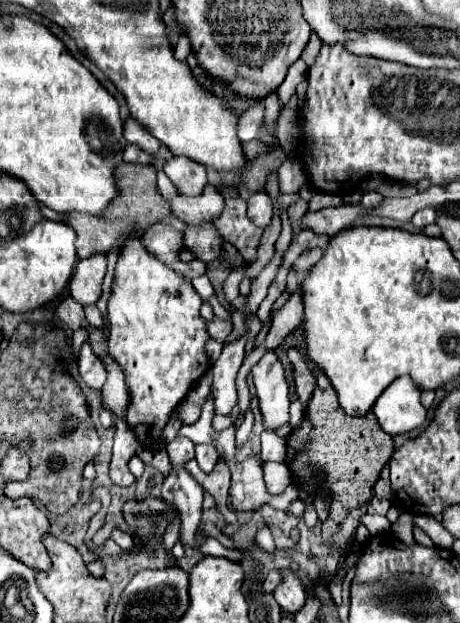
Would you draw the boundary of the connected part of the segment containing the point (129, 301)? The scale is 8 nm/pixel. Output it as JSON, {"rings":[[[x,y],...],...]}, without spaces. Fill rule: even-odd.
{"rings":[[[138,237],[124,241],[108,301],[108,353],[120,365],[130,393],[126,423],[146,447],[162,441],[162,431],[176,405],[212,367],[206,353],[210,335],[200,315],[202,303],[192,281],[148,255]]]}

